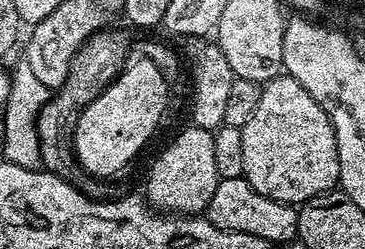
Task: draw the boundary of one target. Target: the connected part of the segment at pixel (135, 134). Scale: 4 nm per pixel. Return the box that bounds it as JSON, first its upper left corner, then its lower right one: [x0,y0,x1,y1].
[74,58,172,177]

